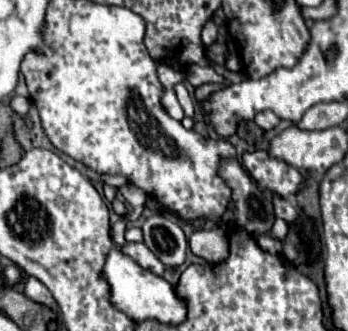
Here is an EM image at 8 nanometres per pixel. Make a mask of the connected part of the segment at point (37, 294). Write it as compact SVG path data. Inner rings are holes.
M28 276L28 278L26 278L26 282L24 282L24 294L26 294L30 300L38 302L38 304L44 304L44 306L50 306L50 308L58 310L56 302L54 302L54 298L52 298L52 294L50 294L50 290L48 290L38 278L34 278L34 276Z

